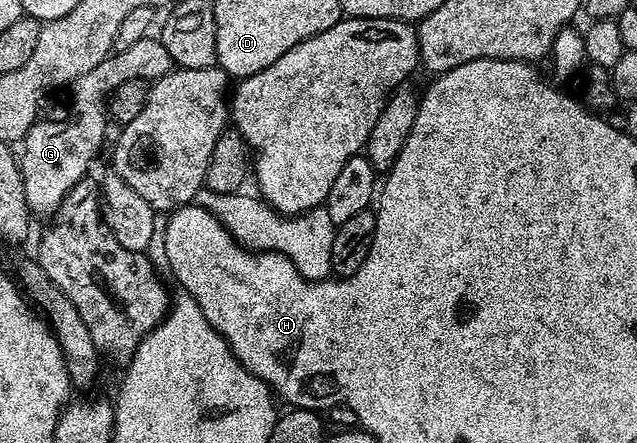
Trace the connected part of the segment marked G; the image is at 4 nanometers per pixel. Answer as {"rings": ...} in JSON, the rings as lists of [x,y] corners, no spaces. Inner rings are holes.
{"rings":[[[148,35],[137,39],[137,43],[130,45],[126,51],[112,51],[105,59],[101,59],[101,63],[97,63],[97,67],[93,67],[93,71],[77,75],[77,79],[66,86],[67,110],[63,117],[56,121],[36,121],[21,139],[23,155],[21,153],[18,158],[18,164],[23,174],[25,199],[36,218],[50,218],[57,211],[61,199],[65,199],[71,188],[88,176],[87,168],[103,145],[103,132],[107,129],[103,117],[105,119],[114,89],[129,80],[154,83],[171,72],[172,68],[169,51],[165,51],[158,36]]]}

